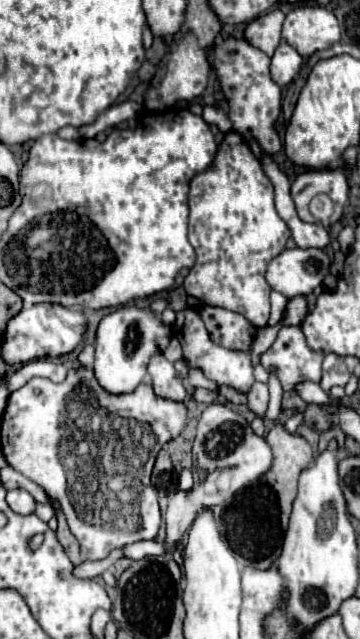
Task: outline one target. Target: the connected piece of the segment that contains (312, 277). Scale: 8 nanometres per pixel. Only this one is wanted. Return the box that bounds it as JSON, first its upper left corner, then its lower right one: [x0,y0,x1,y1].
[266,249,330,299]

